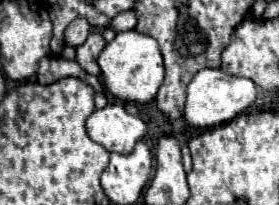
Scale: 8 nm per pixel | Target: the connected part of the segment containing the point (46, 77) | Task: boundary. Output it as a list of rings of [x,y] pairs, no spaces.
[[[46,56],[44,60],[40,60],[40,68],[38,68],[38,82],[40,84],[52,84],[52,82],[66,78],[66,76],[80,76],[92,88],[96,88],[98,94],[104,94],[104,86],[98,82],[98,78],[88,76],[76,62],[62,60],[60,56]]]

